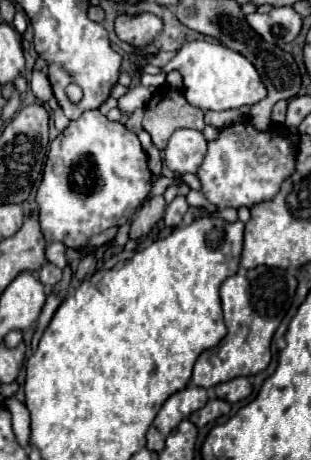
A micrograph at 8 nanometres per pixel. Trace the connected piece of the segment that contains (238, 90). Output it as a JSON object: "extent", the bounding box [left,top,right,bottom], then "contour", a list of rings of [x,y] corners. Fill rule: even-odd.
{"extent":[141,40,267,110],"contour":[[[193,40],[193,42],[183,44],[183,48],[175,54],[175,58],[167,66],[162,67],[159,74],[144,73],[141,77],[141,84],[160,88],[165,83],[166,74],[172,70],[181,72],[185,80],[183,94],[187,102],[201,110],[229,110],[229,108],[239,108],[245,104],[253,106],[267,96],[267,90],[255,66],[245,56],[239,56],[239,52],[229,50],[219,42]]]}

